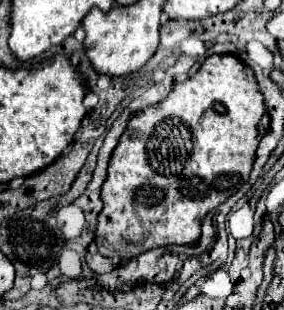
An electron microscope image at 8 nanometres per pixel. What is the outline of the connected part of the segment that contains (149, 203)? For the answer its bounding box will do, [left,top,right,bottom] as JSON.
[95,55,265,259]

